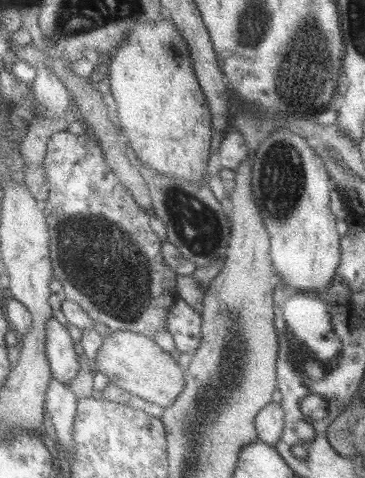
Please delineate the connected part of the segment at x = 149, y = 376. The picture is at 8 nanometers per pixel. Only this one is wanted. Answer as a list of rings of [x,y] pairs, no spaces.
[[[116,330],[103,337],[95,362],[99,371],[108,376],[110,383],[162,408],[174,404],[186,384],[185,368],[179,365],[177,359],[164,352],[154,339],[138,332]]]

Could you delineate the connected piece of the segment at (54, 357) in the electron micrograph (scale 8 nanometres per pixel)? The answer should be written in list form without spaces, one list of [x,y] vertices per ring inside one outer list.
[[[52,318],[52,322],[48,323],[48,357],[55,376],[72,385],[73,380],[81,373],[81,355],[76,352],[70,330],[58,318]]]

